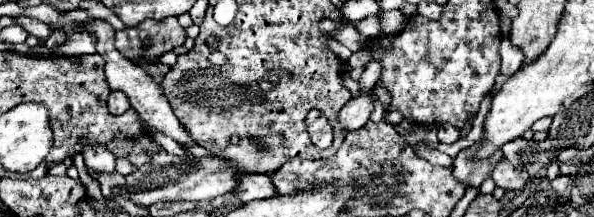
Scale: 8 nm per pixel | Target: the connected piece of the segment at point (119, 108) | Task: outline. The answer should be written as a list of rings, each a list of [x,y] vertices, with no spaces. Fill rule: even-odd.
[[[111,91],[109,99],[107,99],[107,109],[111,115],[123,115],[127,109],[129,109],[129,101],[125,99],[125,93],[117,93],[117,91]]]

